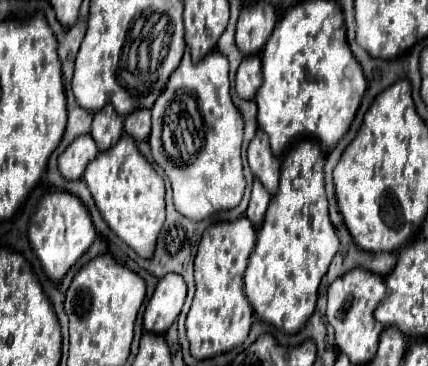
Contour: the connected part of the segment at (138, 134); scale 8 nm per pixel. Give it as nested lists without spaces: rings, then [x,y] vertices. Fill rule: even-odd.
[[[147,108],[135,110],[129,116],[125,116],[125,134],[141,142],[149,136],[149,132],[151,132],[151,112]]]

